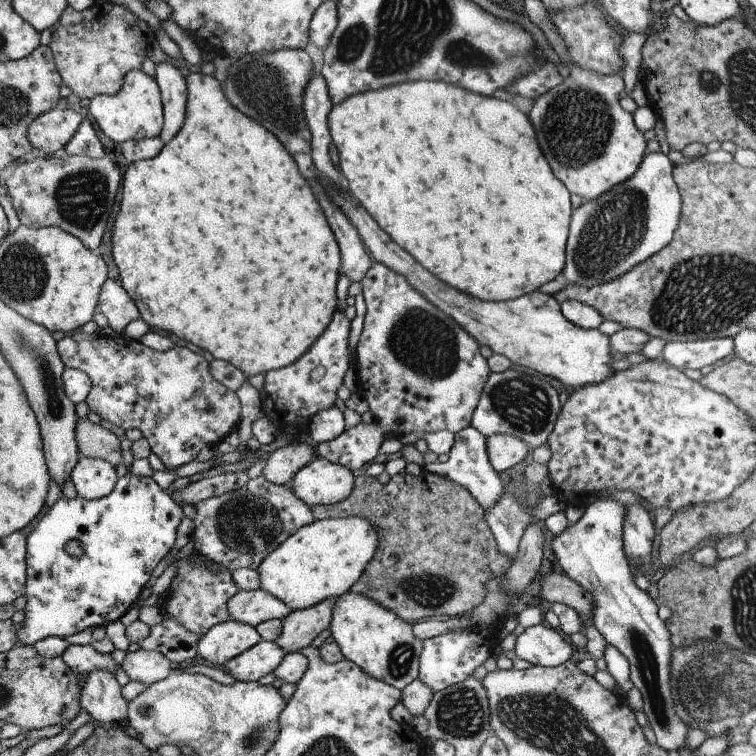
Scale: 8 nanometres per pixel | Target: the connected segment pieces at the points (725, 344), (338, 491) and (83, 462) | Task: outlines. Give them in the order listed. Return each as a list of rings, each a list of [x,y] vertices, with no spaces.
[[[732,337],[697,339],[686,343],[666,342],[660,359],[675,368],[685,367],[697,370],[727,358],[733,352],[733,347]]]
[[[323,457],[303,465],[285,486],[306,505],[330,505],[341,502],[350,492],[354,476],[348,468]]]
[[[87,457],[79,458],[69,478],[77,496],[88,501],[107,496],[117,479],[115,467],[111,463]]]

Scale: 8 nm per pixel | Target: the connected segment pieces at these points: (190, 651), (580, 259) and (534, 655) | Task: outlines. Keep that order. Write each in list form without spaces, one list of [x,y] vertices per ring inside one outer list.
[[[165,615],[158,623],[149,626],[147,636],[136,643],[139,649],[164,654],[169,662],[183,662],[183,660],[191,660],[197,656],[196,644],[202,636],[178,625],[176,618]]]
[[[661,151],[647,154],[631,178],[572,209],[564,267],[560,274],[565,284],[589,288],[611,282],[667,246],[680,220],[680,194],[672,177],[672,167],[673,164]]]
[[[530,626],[516,636],[513,652],[532,665],[554,667],[574,656],[572,644],[557,629]]]

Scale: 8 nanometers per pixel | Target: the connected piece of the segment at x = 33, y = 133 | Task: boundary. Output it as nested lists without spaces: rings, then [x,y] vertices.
[[[51,107],[29,123],[26,137],[46,155],[61,153],[82,120],[73,110]]]

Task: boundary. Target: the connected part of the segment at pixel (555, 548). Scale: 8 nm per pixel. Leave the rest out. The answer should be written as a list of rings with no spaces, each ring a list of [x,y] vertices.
[[[609,500],[597,501],[586,505],[585,511],[575,523],[568,525],[557,535],[552,535],[550,549],[556,558],[558,565],[573,582],[591,595],[592,598],[592,622],[606,643],[614,646],[628,662],[628,673],[632,686],[637,688],[642,696],[642,711],[648,718],[650,729],[655,735],[655,742],[664,751],[685,747],[684,740],[686,726],[679,720],[673,710],[670,698],[670,654],[673,648],[670,636],[664,622],[659,618],[658,606],[649,595],[639,589],[632,579],[632,572],[627,565],[626,557],[622,551],[622,522],[624,508]]]

